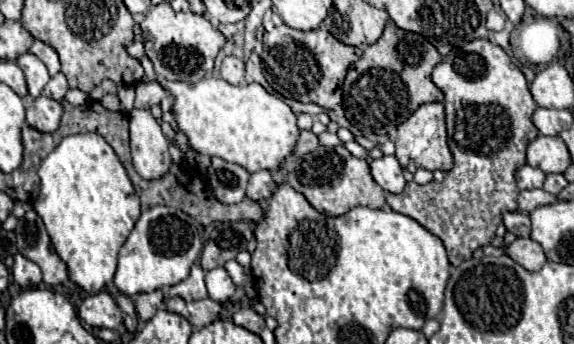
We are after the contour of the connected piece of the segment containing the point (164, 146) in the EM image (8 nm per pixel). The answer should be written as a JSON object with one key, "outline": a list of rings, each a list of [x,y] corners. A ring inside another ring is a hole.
{"outline":[[[150,110],[130,112],[130,150],[134,168],[144,180],[158,180],[170,172],[168,140]]]}

